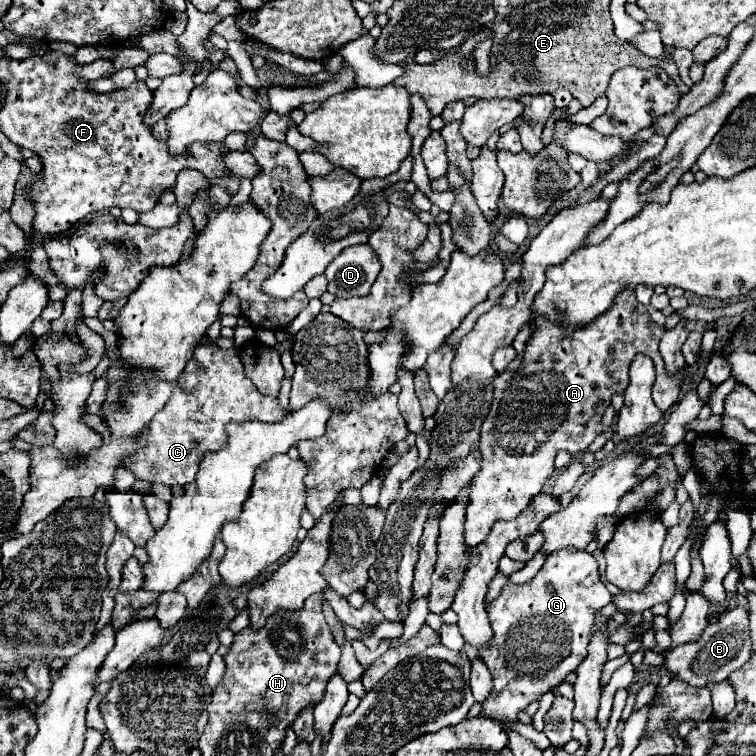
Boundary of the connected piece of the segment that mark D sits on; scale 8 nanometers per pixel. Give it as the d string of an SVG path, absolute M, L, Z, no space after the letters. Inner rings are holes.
M359 244L345 248L325 270L329 280L327 290L337 298L355 298L369 294L381 270L381 260L369 248L369 244Z

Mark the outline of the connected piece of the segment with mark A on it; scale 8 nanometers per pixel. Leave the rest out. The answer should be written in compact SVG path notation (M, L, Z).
M631 288L619 292L613 306L601 316L597 316L597 320L591 320L569 336L565 336L559 324L551 322L547 316L537 314L533 318L533 324L535 330L527 340L521 368L517 372L505 370L493 378L493 402L489 406L489 416L485 418L479 440L481 470L477 472L477 476L473 476L471 492L467 496L463 534L467 548L475 548L477 544L481 544L497 520L513 520L519 516L521 510L529 506L531 498L541 492L545 480L553 474L555 456L559 450L567 450L569 454L583 452L595 440L595 436L603 432L601 416L611 406L613 394L623 394L629 386L629 366L635 354L647 354L655 364L657 376L653 382L653 400L663 412L667 412L677 402L681 384L685 380L685 372L681 376L677 374L675 378L669 378L665 374L663 360L659 354L659 340L665 328L657 326L649 318L647 308L637 302L635 292Z

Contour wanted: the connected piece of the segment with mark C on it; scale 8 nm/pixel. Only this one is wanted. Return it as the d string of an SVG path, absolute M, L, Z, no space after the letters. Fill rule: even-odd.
M201 342L193 358L179 376L179 388L173 390L169 402L157 416L153 416L147 432L141 434L141 448L123 458L139 480L161 482L165 486L183 486L193 482L201 456L207 450L219 450L227 444L225 424L257 418L261 422L275 422L285 416L279 402L261 396L253 382L245 376L239 352L235 348L221 350L213 342Z

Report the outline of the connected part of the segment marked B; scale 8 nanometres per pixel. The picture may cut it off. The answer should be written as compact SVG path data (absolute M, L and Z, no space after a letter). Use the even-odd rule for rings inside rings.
M737 606L733 610L727 610L719 616L719 622L709 622L705 632L695 644L683 644L677 648L671 648L665 654L663 668L671 672L673 676L681 678L685 684L701 688L707 682L721 682L727 680L731 672L741 668L751 652L749 652L749 612L743 606Z

